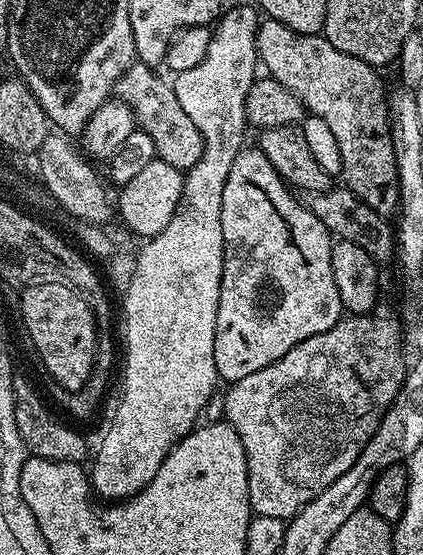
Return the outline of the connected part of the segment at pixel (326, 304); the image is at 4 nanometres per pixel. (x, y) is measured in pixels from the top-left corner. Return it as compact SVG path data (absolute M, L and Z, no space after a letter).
M258 147L244 148L242 153L233 159L233 167L229 167L229 179L225 179L225 191L221 191L221 235L223 236L223 274L221 275L221 291L219 292L219 306L217 307L217 327L213 339L213 363L219 372L219 381L234 383L245 379L245 375L253 375L253 371L261 371L261 367L269 367L269 363L277 363L285 351L293 351L297 343L305 339L313 339L313 335L321 335L321 331L329 331L344 316L345 310L341 303L341 295L337 295L337 283L333 283L333 265L331 263L331 247L333 235L313 215L311 209L295 197L286 181L277 175L273 163L265 159L265 155Z

